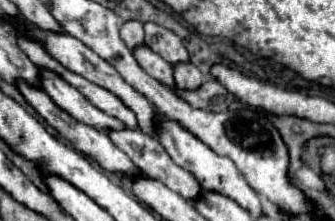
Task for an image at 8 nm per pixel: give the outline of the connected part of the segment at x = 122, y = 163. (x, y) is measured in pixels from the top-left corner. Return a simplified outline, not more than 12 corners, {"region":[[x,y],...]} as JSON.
{"region":[[17,81],[27,103],[105,171],[139,169],[107,133],[79,123],[37,85]]}

